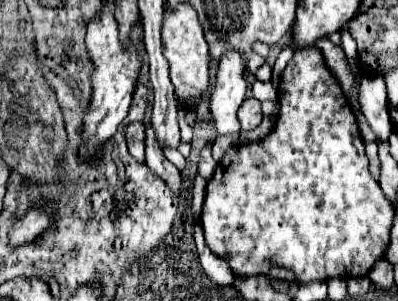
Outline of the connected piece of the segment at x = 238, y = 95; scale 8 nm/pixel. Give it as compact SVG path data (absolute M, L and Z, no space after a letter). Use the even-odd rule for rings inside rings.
M228 50L220 56L220 64L218 64L218 72L216 72L216 88L212 90L212 96L210 96L210 112L214 116L218 134L230 134L230 132L240 130L240 122L238 122L236 112L238 112L242 100L246 98L246 90L248 90L244 60L246 58L240 50Z

